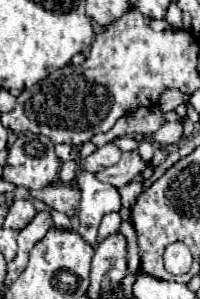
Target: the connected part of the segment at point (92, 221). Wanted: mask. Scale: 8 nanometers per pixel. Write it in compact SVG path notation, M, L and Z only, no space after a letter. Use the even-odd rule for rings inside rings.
M80 172L78 174L78 188L82 192L80 200L80 228L78 234L86 238L94 248L98 246L96 242L96 232L102 216L110 212L118 212L122 208L120 204L120 194L112 184L104 184L94 178L90 172Z

